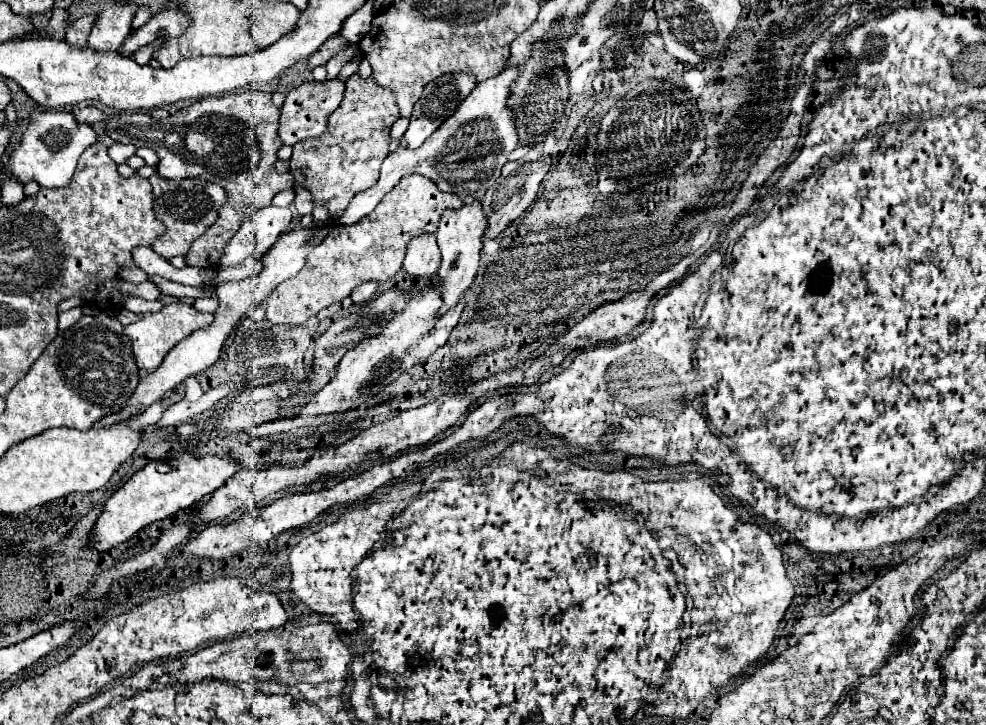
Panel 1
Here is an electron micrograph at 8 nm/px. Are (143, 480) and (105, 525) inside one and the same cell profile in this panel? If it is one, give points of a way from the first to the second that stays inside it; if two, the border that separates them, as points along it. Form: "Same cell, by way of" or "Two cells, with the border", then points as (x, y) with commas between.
Same cell, by way of (127, 505)

